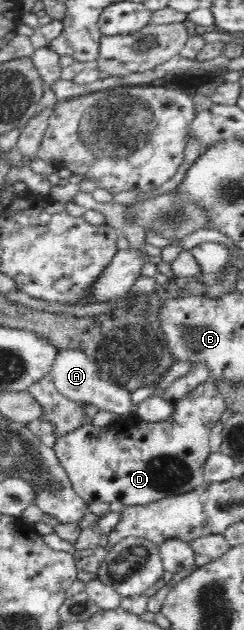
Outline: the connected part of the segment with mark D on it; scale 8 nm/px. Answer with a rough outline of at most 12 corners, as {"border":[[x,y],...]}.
{"border":[[204,380],[164,422],[86,424],[52,447],[87,504],[206,483],[227,410]]}

